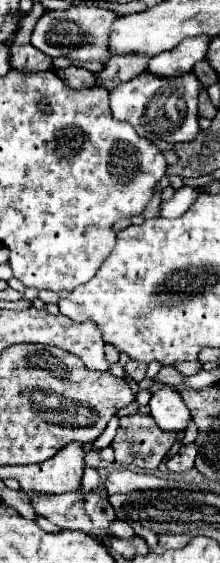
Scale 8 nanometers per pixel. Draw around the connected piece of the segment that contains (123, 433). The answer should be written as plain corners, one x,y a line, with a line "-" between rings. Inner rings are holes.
135,413
121,417
111,447
115,449
115,461
119,465
157,469
175,441
177,433
161,431
151,415

